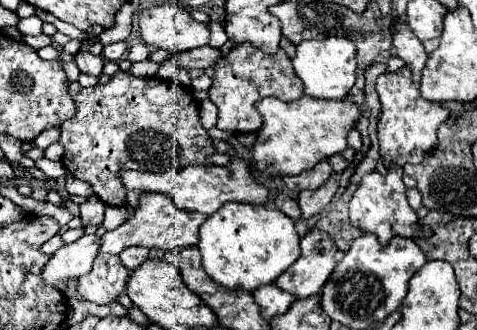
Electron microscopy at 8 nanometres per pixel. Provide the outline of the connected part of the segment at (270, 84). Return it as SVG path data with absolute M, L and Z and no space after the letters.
M244 42L240 46L234 46L228 56L220 58L214 64L214 78L208 90L208 98L220 110L216 128L226 130L230 134L246 134L246 132L256 132L262 126L262 118L254 108L258 100L272 96L292 102L302 96L302 90L304 86L300 78L294 74L292 62L284 54L284 50L278 50L276 54L270 56L270 54L262 54L258 48Z

